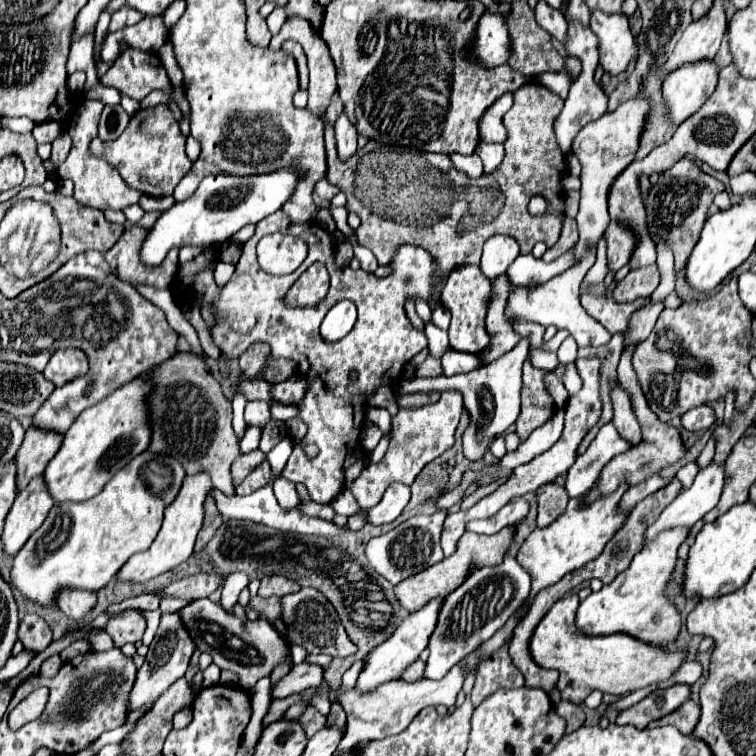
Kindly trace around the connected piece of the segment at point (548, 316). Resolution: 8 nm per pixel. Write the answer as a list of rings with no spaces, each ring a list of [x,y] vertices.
[[[594,245],[588,247],[586,255],[582,257],[582,261],[568,269],[566,273],[546,281],[544,285],[536,287],[534,291],[532,289],[526,289],[526,287],[514,287],[510,285],[510,297],[508,297],[508,305],[506,305],[506,317],[512,321],[516,317],[524,317],[528,321],[534,321],[534,323],[540,323],[544,327],[550,327],[554,325],[556,329],[566,329],[574,341],[576,341],[579,347],[591,345],[593,347],[599,347],[606,345],[610,341],[610,333],[598,325],[598,321],[594,321],[590,315],[586,315],[586,311],[582,309],[578,297],[580,297],[580,283],[584,279],[584,275],[588,273],[588,269],[594,265],[596,261],[596,249]]]

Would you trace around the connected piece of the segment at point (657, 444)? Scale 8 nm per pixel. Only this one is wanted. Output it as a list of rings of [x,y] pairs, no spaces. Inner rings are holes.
[[[624,349],[624,351],[622,351],[622,357],[620,357],[620,365],[618,365],[618,383],[620,383],[620,387],[622,387],[626,393],[630,393],[632,411],[634,411],[634,415],[636,415],[636,419],[638,419],[638,423],[640,423],[640,427],[642,427],[644,443],[628,449],[628,451],[622,453],[622,455],[616,455],[612,461],[608,461],[608,463],[604,465],[604,469],[602,469],[602,473],[600,473],[600,487],[594,489],[594,491],[590,491],[588,501],[594,499],[594,497],[598,497],[598,495],[606,495],[606,493],[616,491],[622,481],[626,481],[628,485],[642,483],[642,481],[646,481],[650,475],[654,475],[654,473],[662,471],[664,467],[668,467],[668,465],[676,463],[678,459],[682,459],[684,453],[686,453],[686,449],[682,447],[682,441],[680,441],[680,435],[678,435],[676,427],[670,427],[668,423],[658,421],[658,417],[654,417],[654,413],[650,413],[650,407],[648,407],[646,401],[644,401],[642,389],[640,389],[640,385],[638,385],[638,377],[636,377],[630,361],[632,361],[632,355],[626,353],[626,349]]]

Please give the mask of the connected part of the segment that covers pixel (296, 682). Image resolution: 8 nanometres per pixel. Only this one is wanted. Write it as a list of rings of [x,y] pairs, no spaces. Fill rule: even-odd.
[[[298,663],[286,677],[272,685],[272,699],[286,699],[294,693],[302,693],[306,685],[318,685],[322,681],[322,667],[310,663]]]

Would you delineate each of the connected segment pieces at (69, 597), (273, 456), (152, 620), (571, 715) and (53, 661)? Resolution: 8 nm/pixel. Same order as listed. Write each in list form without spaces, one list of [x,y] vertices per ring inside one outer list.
[[[60,589],[56,595],[56,605],[72,619],[80,619],[96,603],[96,593],[92,591],[82,591],[82,589]]]
[[[284,437],[284,439],[268,453],[268,461],[270,461],[272,469],[274,469],[274,479],[280,477],[280,473],[282,473],[286,461],[288,461],[288,457],[290,457],[290,453],[292,453],[292,439],[290,439],[290,437]]]
[[[142,611],[142,615],[146,617],[148,621],[148,629],[146,629],[146,635],[144,635],[144,643],[148,645],[158,629],[158,621],[160,621],[160,611]]]
[[[560,701],[554,709],[562,719],[566,719],[566,723],[568,723],[566,725],[566,733],[572,733],[572,731],[576,731],[576,729],[580,729],[584,725],[582,707],[578,707],[578,705],[570,703],[570,701]]]
[[[52,655],[52,657],[48,657],[48,659],[42,663],[40,675],[42,675],[42,677],[54,677],[54,673],[58,673],[60,667],[62,667],[60,655]]]

